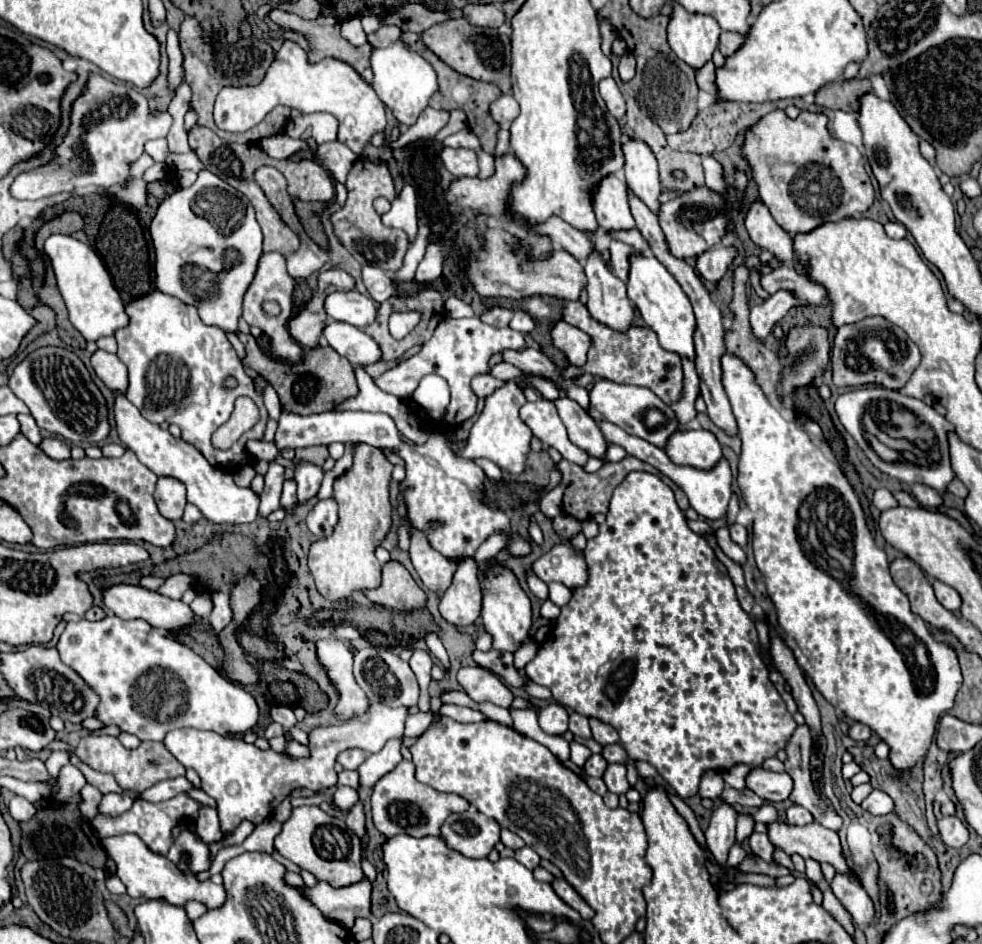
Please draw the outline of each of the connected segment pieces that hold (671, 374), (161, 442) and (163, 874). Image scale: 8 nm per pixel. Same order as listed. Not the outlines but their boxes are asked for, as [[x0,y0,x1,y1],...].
[[560,300,684,406],[114,392,260,524],[102,834,226,910]]

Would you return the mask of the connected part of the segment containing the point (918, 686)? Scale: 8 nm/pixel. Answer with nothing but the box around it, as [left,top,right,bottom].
[720,352,962,774]

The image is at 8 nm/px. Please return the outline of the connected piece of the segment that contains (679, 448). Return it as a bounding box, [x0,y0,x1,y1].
[664,428,722,470]

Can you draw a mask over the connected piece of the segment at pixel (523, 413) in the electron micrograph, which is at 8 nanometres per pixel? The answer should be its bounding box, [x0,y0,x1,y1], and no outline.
[520,398,588,466]

